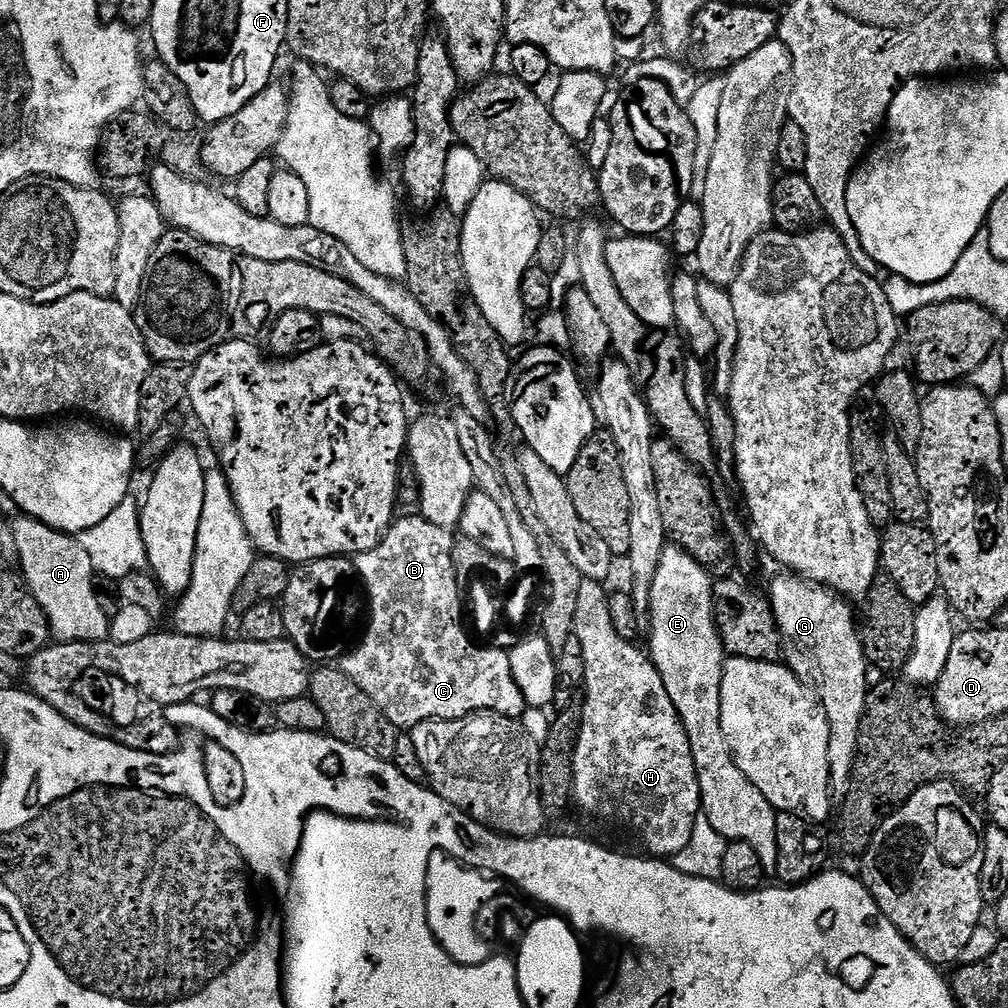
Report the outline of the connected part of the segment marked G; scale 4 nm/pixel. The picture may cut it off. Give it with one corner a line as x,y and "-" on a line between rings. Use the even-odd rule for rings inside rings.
789,572
773,580
768,597
780,631
783,663
815,692
826,710
830,722
830,774
838,782
843,770
845,773
856,762
860,723
870,687
870,665
864,656
858,623
852,618
851,603
825,585

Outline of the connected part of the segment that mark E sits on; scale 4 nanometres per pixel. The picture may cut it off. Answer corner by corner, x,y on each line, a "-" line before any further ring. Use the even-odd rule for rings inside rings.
679,546
665,547
654,582
648,595
648,628
652,631
647,647
653,664
678,710
686,738
690,738
690,754
694,754
700,783
702,812
718,834
728,842
746,842
762,858
765,873
776,870
778,838
776,814
770,802
738,770
726,734
722,734
722,670
726,653
716,625
716,604
712,601
714,583
709,569
-
652,647
652,648
651,648

